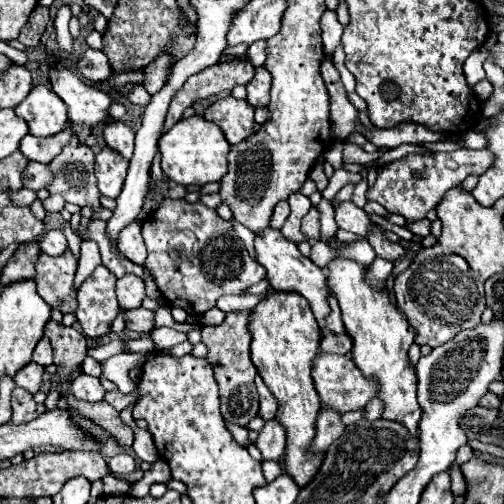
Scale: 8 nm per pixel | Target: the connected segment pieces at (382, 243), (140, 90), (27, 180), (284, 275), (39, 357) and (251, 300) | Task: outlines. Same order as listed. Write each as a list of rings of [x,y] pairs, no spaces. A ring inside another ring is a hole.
[[[372,232],[372,234],[368,236],[368,240],[370,240],[372,248],[376,250],[376,254],[378,254],[380,258],[384,258],[384,260],[396,262],[396,260],[406,258],[406,254],[408,254],[408,248],[406,248],[406,246],[402,246],[402,244],[396,244],[396,242],[390,242],[390,240],[382,238],[382,234],[380,234],[380,232]]]
[[[136,84],[130,92],[126,92],[126,94],[124,94],[124,98],[126,98],[128,102],[132,102],[132,104],[146,106],[146,104],[148,104],[148,100],[150,100],[150,94],[146,92],[146,88],[144,88],[142,84]]]
[[[28,162],[28,166],[22,172],[22,186],[28,190],[42,190],[44,186],[48,186],[50,178],[52,176],[50,176],[46,164]]]
[[[266,228],[264,232],[254,234],[254,250],[256,250],[258,262],[268,270],[268,280],[270,280],[272,290],[302,294],[310,302],[312,312],[314,312],[314,316],[316,316],[316,320],[318,320],[318,324],[322,326],[322,332],[324,332],[324,318],[330,312],[330,306],[326,302],[328,294],[326,294],[324,270],[318,268],[310,258],[302,256],[298,246],[292,240],[286,240],[282,236],[282,232],[274,230],[274,228]]]
[[[44,336],[36,348],[34,348],[34,354],[32,354],[32,362],[40,364],[40,366],[50,366],[52,364],[52,348],[50,348],[50,340]]]
[[[244,294],[244,296],[222,296],[216,306],[224,312],[224,314],[230,314],[230,312],[242,312],[242,310],[252,310],[254,304],[260,302],[260,298],[264,298],[266,294],[262,296],[254,296],[254,294]]]

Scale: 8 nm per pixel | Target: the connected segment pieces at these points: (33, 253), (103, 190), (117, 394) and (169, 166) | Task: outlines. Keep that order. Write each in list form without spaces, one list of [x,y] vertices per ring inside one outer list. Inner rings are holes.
[[[30,242],[24,246],[18,246],[18,250],[12,254],[8,264],[2,270],[2,284],[10,284],[10,280],[24,280],[34,278],[36,274],[36,262],[42,254],[38,242]]]
[[[104,148],[102,152],[96,154],[96,180],[98,180],[98,190],[102,196],[108,196],[116,200],[122,190],[122,182],[128,170],[128,160],[122,156],[116,156],[110,148]]]
[[[112,390],[112,392],[106,392],[104,400],[108,404],[112,404],[120,412],[120,410],[124,410],[128,404],[132,404],[136,400],[136,394],[122,394],[120,390]]]
[[[202,116],[182,118],[178,120],[166,134],[162,134],[158,142],[160,152],[160,164],[162,172],[168,180],[180,184],[180,186],[202,186],[208,182],[218,182],[226,174],[226,154],[230,144],[226,142],[224,134],[216,124],[204,120]]]

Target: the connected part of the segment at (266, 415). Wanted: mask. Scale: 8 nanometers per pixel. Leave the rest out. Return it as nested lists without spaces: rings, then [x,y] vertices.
[[[260,375],[256,376],[256,388],[258,388],[258,394],[260,394],[260,416],[264,420],[274,418],[278,402],[276,402],[274,394],[268,390],[268,386],[266,386]]]

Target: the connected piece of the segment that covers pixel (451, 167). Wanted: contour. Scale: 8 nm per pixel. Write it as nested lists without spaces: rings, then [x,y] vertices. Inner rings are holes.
[[[456,150],[456,152],[432,152],[432,154],[408,154],[400,160],[394,160],[386,166],[382,166],[378,170],[378,176],[376,176],[376,182],[374,186],[368,188],[366,192],[366,198],[370,202],[378,202],[380,206],[384,206],[388,210],[388,214],[400,214],[406,218],[406,224],[412,224],[412,222],[418,222],[418,220],[424,220],[428,216],[430,210],[436,210],[438,204],[442,202],[444,194],[458,186],[468,174],[482,174],[488,166],[492,164],[492,154],[488,150]]]

